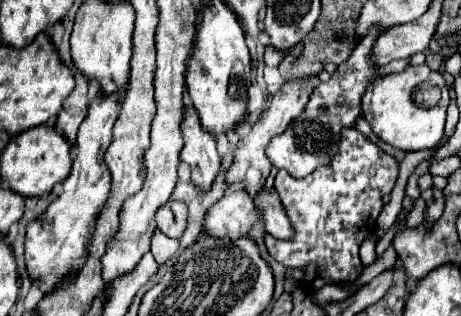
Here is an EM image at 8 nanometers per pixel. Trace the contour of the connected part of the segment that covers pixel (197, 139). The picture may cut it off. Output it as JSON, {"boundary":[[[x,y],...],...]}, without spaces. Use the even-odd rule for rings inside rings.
{"boundary":[[[196,112],[184,116],[182,136],[184,136],[184,148],[180,152],[180,160],[190,166],[194,186],[202,192],[208,192],[222,164],[216,150],[216,140],[210,134],[202,132]]]}

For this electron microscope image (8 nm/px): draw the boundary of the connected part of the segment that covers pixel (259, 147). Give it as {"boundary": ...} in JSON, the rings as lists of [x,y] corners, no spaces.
{"boundary":[[[318,76],[288,78],[288,80],[282,84],[280,92],[276,92],[276,94],[272,96],[272,102],[270,102],[270,106],[266,108],[266,112],[264,112],[264,114],[260,116],[260,120],[252,126],[252,132],[250,132],[244,140],[240,140],[238,150],[234,152],[234,164],[232,164],[232,168],[228,170],[228,174],[226,174],[226,182],[230,182],[230,184],[234,184],[234,182],[244,182],[250,196],[258,196],[258,194],[262,192],[262,186],[264,186],[264,182],[266,182],[266,178],[268,178],[268,174],[270,174],[270,170],[272,170],[272,164],[270,164],[270,160],[268,160],[268,156],[266,156],[266,148],[268,148],[270,140],[272,140],[274,136],[278,136],[278,134],[282,134],[282,132],[290,126],[290,122],[304,112],[304,108],[306,108],[306,104],[308,104],[308,98],[310,98],[312,90],[314,90],[318,84],[320,84]]]}

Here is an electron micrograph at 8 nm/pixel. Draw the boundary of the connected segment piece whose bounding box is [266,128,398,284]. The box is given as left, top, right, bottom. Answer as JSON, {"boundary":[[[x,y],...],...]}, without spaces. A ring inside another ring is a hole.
{"boundary":[[[346,128],[338,156],[326,168],[318,168],[318,172],[302,180],[294,180],[288,172],[278,172],[274,188],[278,188],[296,236],[292,240],[266,236],[270,256],[288,268],[302,268],[310,280],[320,280],[322,284],[354,282],[364,268],[358,248],[374,234],[382,196],[390,194],[396,178],[398,162],[358,130]]]}

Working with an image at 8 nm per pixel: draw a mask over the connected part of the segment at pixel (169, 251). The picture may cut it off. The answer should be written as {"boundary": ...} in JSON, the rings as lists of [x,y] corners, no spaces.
{"boundary":[[[156,230],[152,234],[152,248],[150,248],[150,252],[154,254],[158,264],[166,264],[176,254],[176,250],[178,250],[178,240],[172,240],[172,238],[160,234],[160,230]]]}

